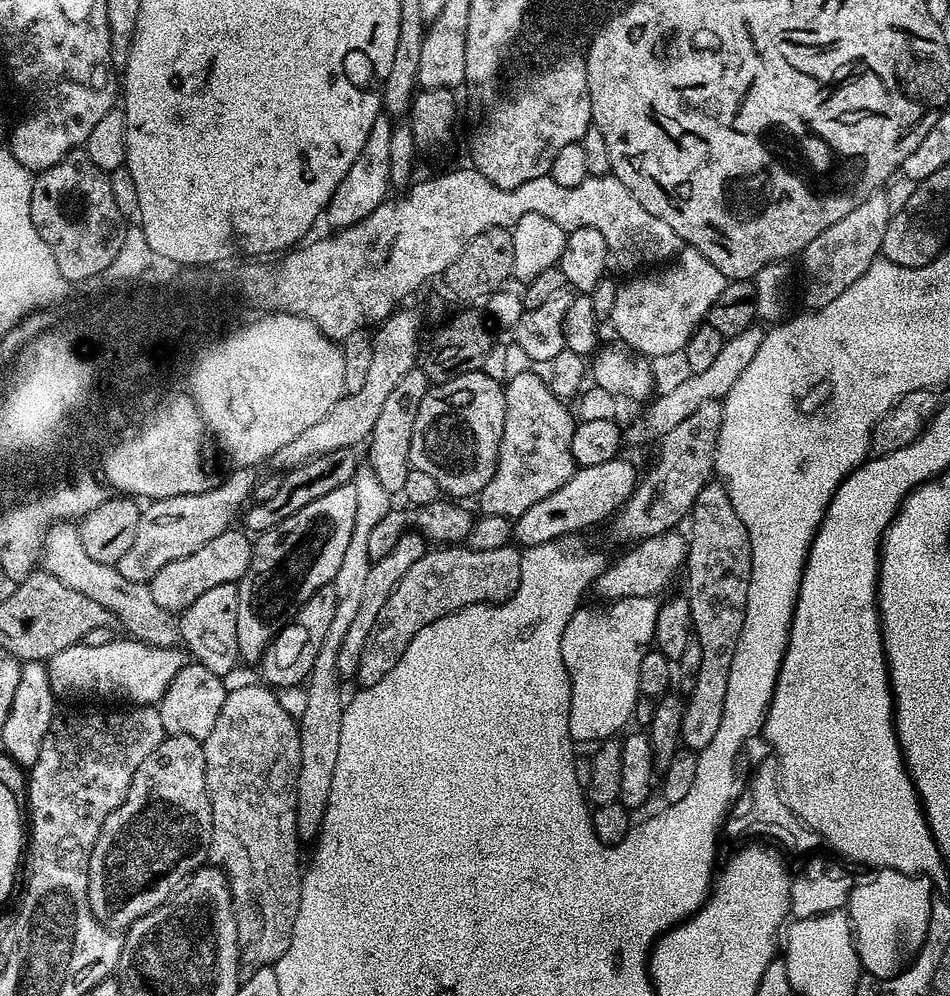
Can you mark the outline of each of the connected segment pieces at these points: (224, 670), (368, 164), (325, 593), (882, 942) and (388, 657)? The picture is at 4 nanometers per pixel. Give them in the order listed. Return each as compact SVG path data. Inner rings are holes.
M239 583L213 586L212 589L205 590L200 597L194 598L194 602L190 602L190 606L186 606L178 616L180 637L187 655L195 663L206 666L206 670L218 674L221 678L228 678L236 664L241 663L238 650L239 597Z
M380 115L370 126L370 138L366 138L366 146L362 146L358 158L347 171L346 178L338 186L338 190L331 196L328 207L324 211L325 221L334 226L333 229L343 230L350 225L365 220L376 208L385 203L385 196L391 185L389 174L390 150L394 146L392 140L393 121L387 115Z
M333 584L322 586L296 611L295 616L285 624L284 629L276 635L276 639L268 644L258 668L264 677L265 685L273 689L292 688L295 684L303 685L312 675L314 658L318 658L318 650L322 650L322 642L330 630L330 622L334 619L334 610L338 607L338 594Z
M892 868L879 869L873 876L875 877L872 880L857 883L853 887L846 905L846 913L853 930L861 969L876 979L892 979L908 968L928 938L934 885L928 876L894 871Z
M436 546L433 549L433 552L432 549L425 551L424 556L418 558L406 574L402 574L402 582L398 582L394 594L390 594L386 606L382 606L382 614L378 614L374 630L370 630L370 638L366 638L366 646L358 662L355 679L360 680L361 689L374 686L374 682L382 682L382 678L398 666L398 658L402 658L406 646L410 646L414 634L418 634L422 626L466 606L500 604L518 590L518 582L522 578L519 547L474 550L467 546Z

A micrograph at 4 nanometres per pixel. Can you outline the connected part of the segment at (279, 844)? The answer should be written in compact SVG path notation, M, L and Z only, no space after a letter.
M263 683L244 684L241 688L233 687L228 693L226 702L222 702L222 714L218 714L218 722L214 722L214 730L202 742L206 754L206 786L212 807L212 846L210 856L228 877L228 889L232 895L232 909L236 911L236 925L238 926L238 946L240 947L240 966L244 970L255 970L275 965L276 961L286 954L286 946L290 946L290 938L294 930L294 918L298 914L300 901L300 882L302 867L300 868L300 847L302 841L296 834L296 787L298 786L298 770L300 769L300 725L295 715L284 709L284 704L276 696L271 687Z

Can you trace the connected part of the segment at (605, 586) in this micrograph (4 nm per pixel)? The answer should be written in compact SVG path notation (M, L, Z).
M679 531L663 532L654 538L639 541L629 552L617 558L616 564L609 563L594 585L594 592L605 596L608 602L622 598L642 598L656 596L675 578L681 575L684 559L688 556L688 541Z

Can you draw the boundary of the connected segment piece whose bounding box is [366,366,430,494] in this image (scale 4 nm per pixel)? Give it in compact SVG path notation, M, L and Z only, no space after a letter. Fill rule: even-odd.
M420 366L412 368L410 374L406 374L398 386L394 386L390 398L386 398L386 403L382 406L382 414L378 414L378 422L374 422L366 460L378 482L382 482L389 494L402 493L407 472L412 468L410 442L414 438L414 422L418 418L418 406L422 406L422 398L426 398L429 387L427 371Z

